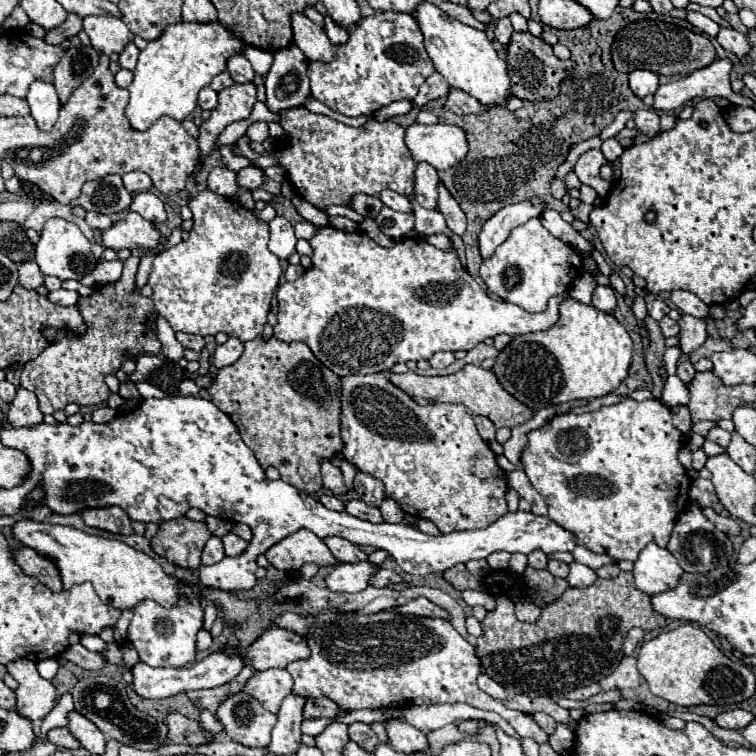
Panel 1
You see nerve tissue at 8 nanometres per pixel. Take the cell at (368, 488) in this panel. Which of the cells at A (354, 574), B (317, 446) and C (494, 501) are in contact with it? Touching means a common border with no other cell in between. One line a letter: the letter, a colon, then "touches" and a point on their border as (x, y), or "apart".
A: apart
B: apart
C: touches (377, 478)

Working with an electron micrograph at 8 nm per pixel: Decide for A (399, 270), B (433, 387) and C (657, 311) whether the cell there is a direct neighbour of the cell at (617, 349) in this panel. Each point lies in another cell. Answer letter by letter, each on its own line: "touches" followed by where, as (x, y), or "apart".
A: touches (547, 327)
B: touches (511, 393)
C: apart

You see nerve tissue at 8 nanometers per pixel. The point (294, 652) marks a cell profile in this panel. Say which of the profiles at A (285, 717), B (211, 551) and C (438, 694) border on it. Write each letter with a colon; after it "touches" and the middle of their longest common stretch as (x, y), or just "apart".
A: apart
B: apart
C: touches (300, 635)

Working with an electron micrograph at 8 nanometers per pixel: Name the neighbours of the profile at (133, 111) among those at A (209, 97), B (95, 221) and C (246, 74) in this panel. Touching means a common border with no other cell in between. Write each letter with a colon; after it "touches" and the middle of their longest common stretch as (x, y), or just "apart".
A: touches (198, 93)
B: apart
C: touches (230, 58)

